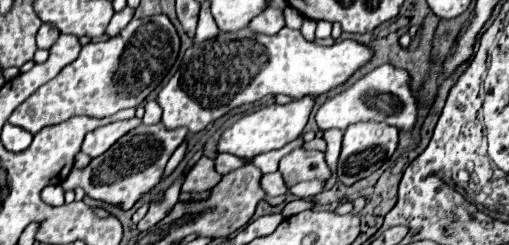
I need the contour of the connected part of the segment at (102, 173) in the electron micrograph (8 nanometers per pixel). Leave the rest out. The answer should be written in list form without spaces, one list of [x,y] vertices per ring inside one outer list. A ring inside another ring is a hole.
[[[140,124],[128,136],[122,136],[108,152],[94,158],[84,170],[72,170],[61,182],[65,191],[74,188],[84,188],[84,192],[94,200],[104,200],[110,204],[120,204],[124,208],[132,208],[134,202],[148,192],[152,186],[156,186],[164,174],[164,166],[172,152],[180,146],[180,142],[186,138],[186,128],[166,130],[164,124],[146,126]]]

